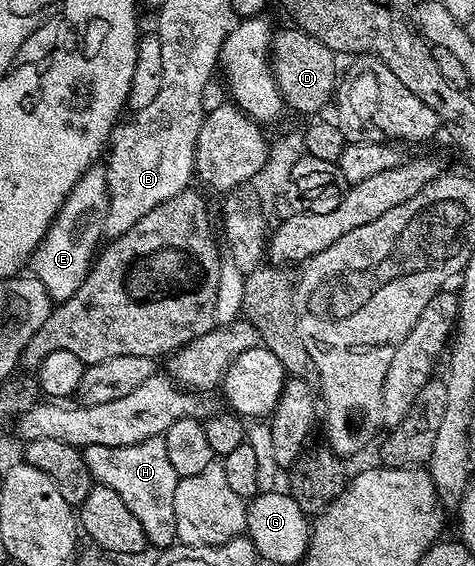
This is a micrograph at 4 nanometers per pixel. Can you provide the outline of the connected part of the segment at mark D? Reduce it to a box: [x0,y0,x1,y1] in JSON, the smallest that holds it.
[270,26,338,118]

